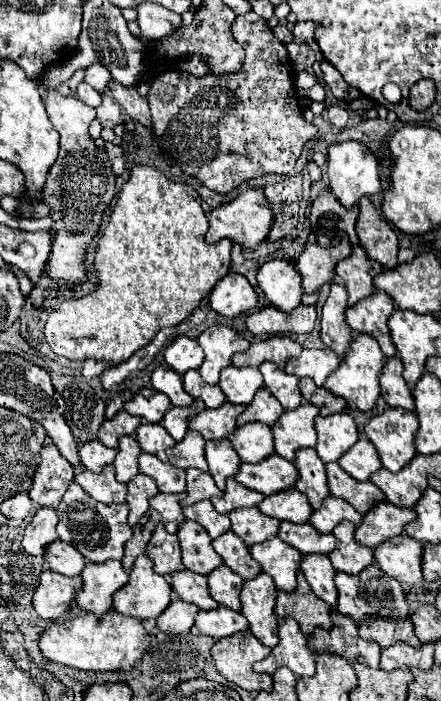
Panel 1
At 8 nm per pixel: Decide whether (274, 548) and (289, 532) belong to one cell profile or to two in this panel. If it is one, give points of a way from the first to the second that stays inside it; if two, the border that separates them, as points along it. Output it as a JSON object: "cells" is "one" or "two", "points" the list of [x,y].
{"cells":"two","points":[[278,536],[282,541],[284,541],[284,543],[288,543],[288,545],[291,545],[293,548],[296,548],[297,552],[303,553],[303,555]]}

